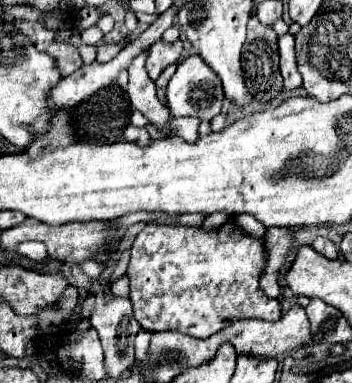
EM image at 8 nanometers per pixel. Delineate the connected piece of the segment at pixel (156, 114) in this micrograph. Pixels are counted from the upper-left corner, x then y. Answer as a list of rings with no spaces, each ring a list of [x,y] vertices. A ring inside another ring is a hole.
[[[147,50],[141,52],[139,56],[133,58],[129,64],[129,100],[131,104],[147,118],[155,128],[165,132],[167,138],[171,138],[171,132],[167,132],[167,122],[169,122],[169,108],[159,102],[155,94],[155,82],[147,76],[145,70],[145,60],[147,60]]]

